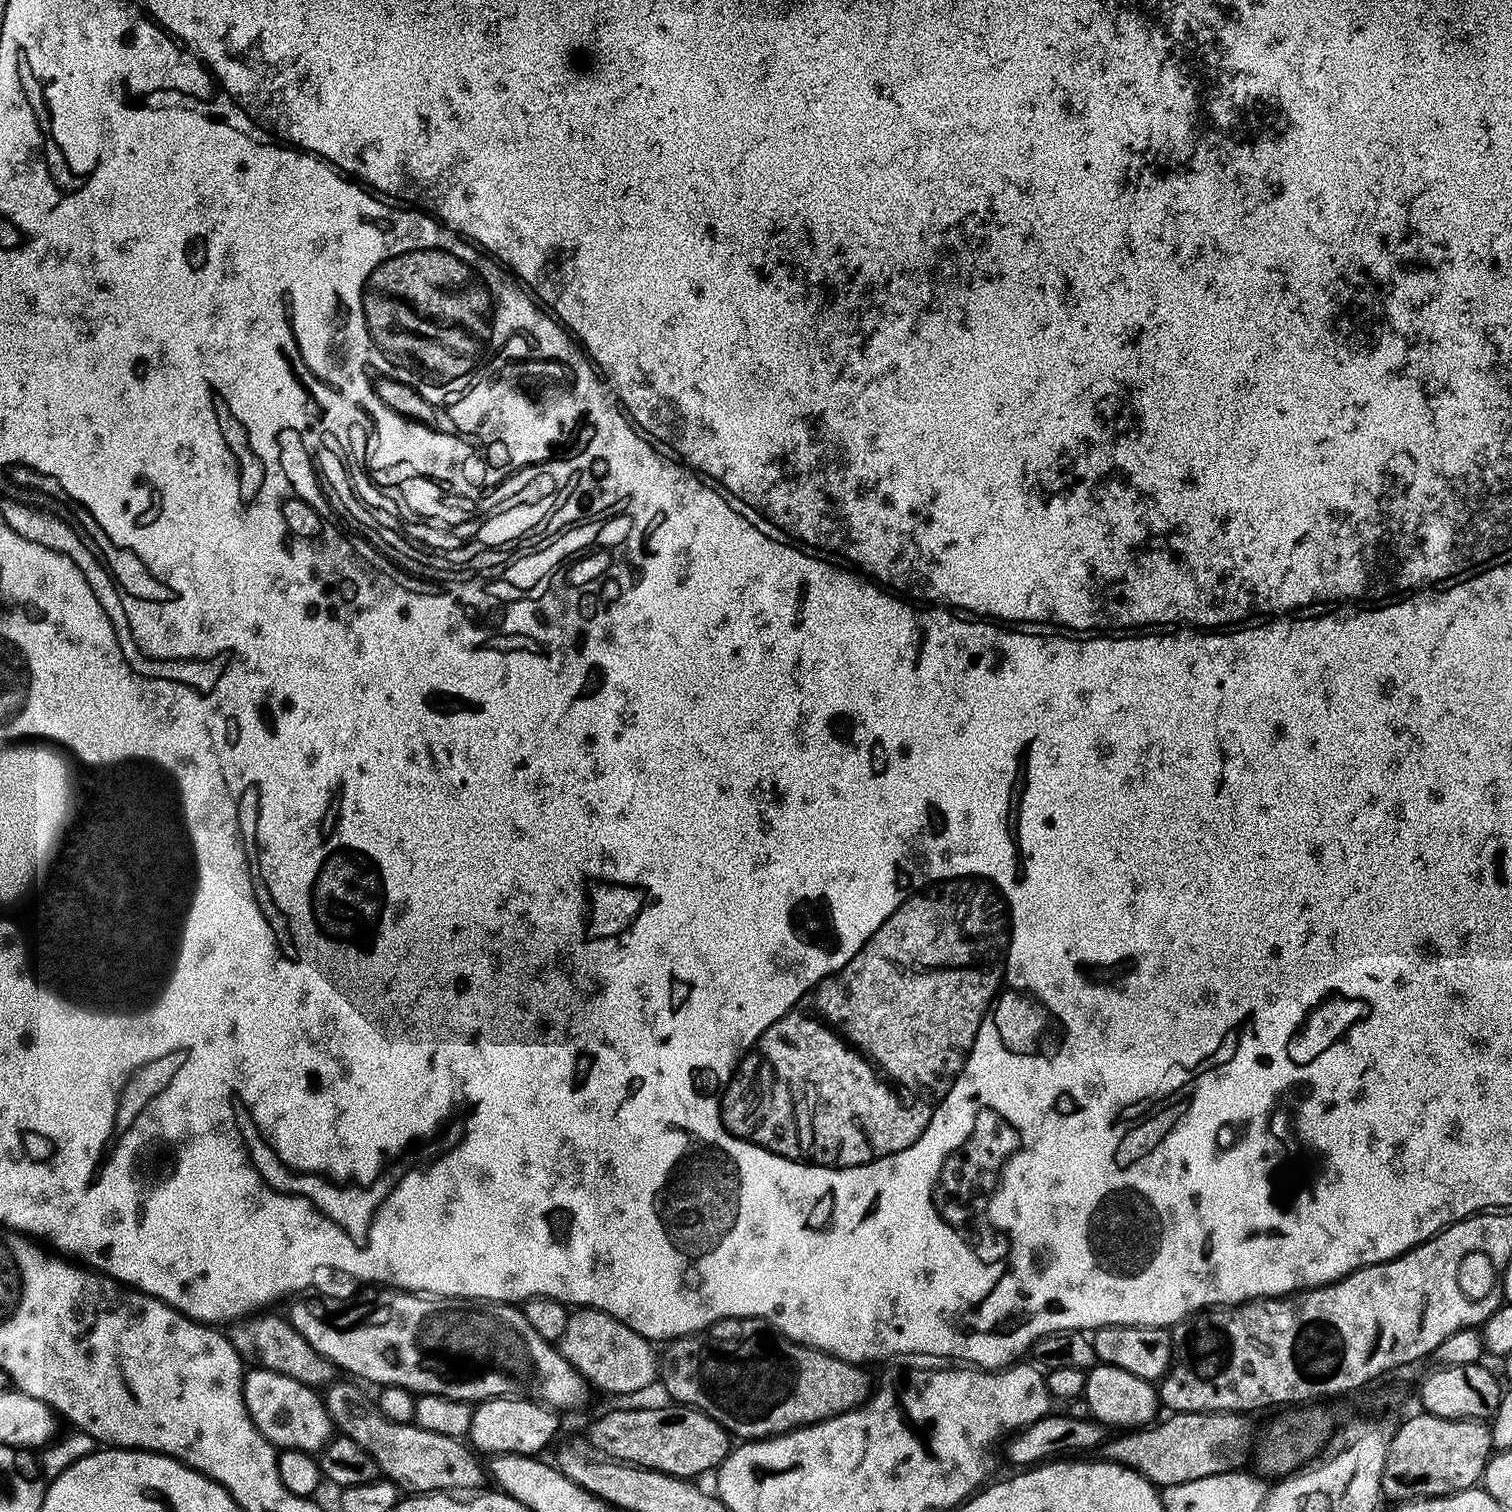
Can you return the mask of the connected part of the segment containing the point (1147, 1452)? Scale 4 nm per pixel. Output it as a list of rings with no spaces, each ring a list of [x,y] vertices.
[[[1173,1412],[1167,1418],[1169,1420],[1161,1424],[1156,1422],[1139,1430],[1126,1430],[1113,1440],[1112,1437],[1105,1439],[1102,1445],[1103,1459],[1142,1474],[1148,1483],[1155,1484],[1160,1490],[1239,1469],[1247,1456],[1249,1459],[1254,1446],[1254,1434],[1252,1436],[1252,1424],[1248,1421],[1251,1419],[1247,1415],[1239,1412]]]

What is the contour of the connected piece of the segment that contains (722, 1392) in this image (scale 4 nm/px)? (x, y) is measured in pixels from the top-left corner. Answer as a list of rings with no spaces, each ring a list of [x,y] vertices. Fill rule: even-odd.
[[[737,1318],[719,1320],[703,1332],[681,1336],[669,1343],[658,1360],[658,1376],[664,1388],[680,1406],[697,1408],[714,1418],[733,1437],[744,1442],[782,1436],[795,1428],[805,1428],[819,1420],[829,1420],[852,1408],[858,1408],[874,1391],[871,1380],[859,1364],[839,1360],[817,1348],[797,1344],[775,1331],[766,1320]]]

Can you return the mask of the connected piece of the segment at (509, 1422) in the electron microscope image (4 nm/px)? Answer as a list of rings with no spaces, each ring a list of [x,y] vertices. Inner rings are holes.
[[[499,1396],[493,1400],[481,1400],[473,1407],[472,1421],[467,1439],[477,1453],[518,1454],[519,1456],[536,1456],[556,1436],[560,1420],[555,1411],[547,1404],[535,1400],[526,1400],[515,1396]]]

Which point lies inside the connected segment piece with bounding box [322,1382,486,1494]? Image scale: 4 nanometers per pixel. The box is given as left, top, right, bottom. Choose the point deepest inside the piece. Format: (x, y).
(417, 1462)

